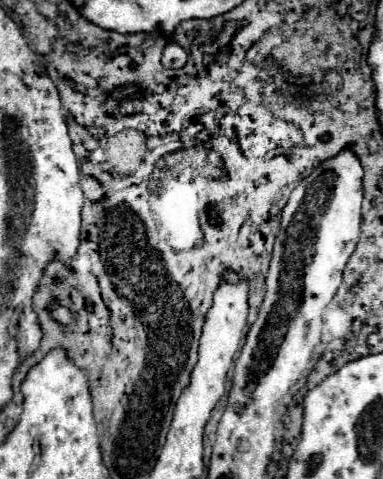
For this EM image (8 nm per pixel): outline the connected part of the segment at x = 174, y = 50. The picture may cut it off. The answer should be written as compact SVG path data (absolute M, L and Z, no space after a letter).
M169 44L163 52L163 66L165 68L181 68L187 62L187 52L175 44Z

